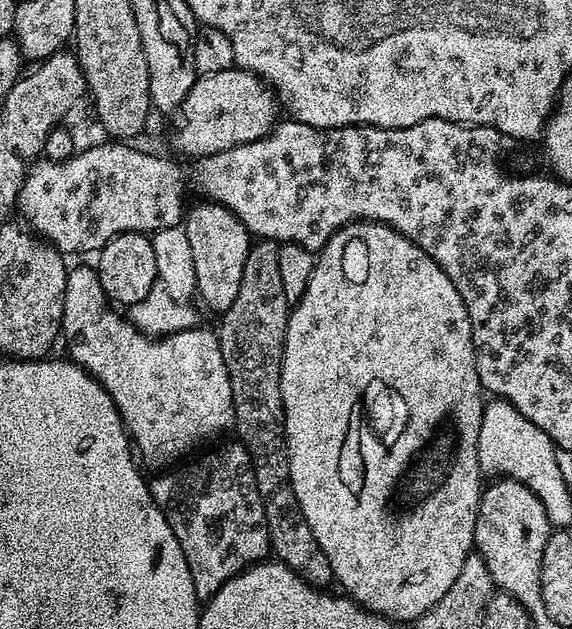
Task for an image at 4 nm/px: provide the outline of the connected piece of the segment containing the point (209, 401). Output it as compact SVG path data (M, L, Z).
M72 267L65 282L65 310L61 333L62 339L67 339L66 355L74 363L80 364L111 395L142 463L174 465L182 461L182 456L193 451L202 440L207 440L234 425L233 390L229 382L229 370L221 354L221 346L215 338L183 340L187 338L146 336L126 315L118 316L114 310L116 311L101 286L98 271L94 267Z

